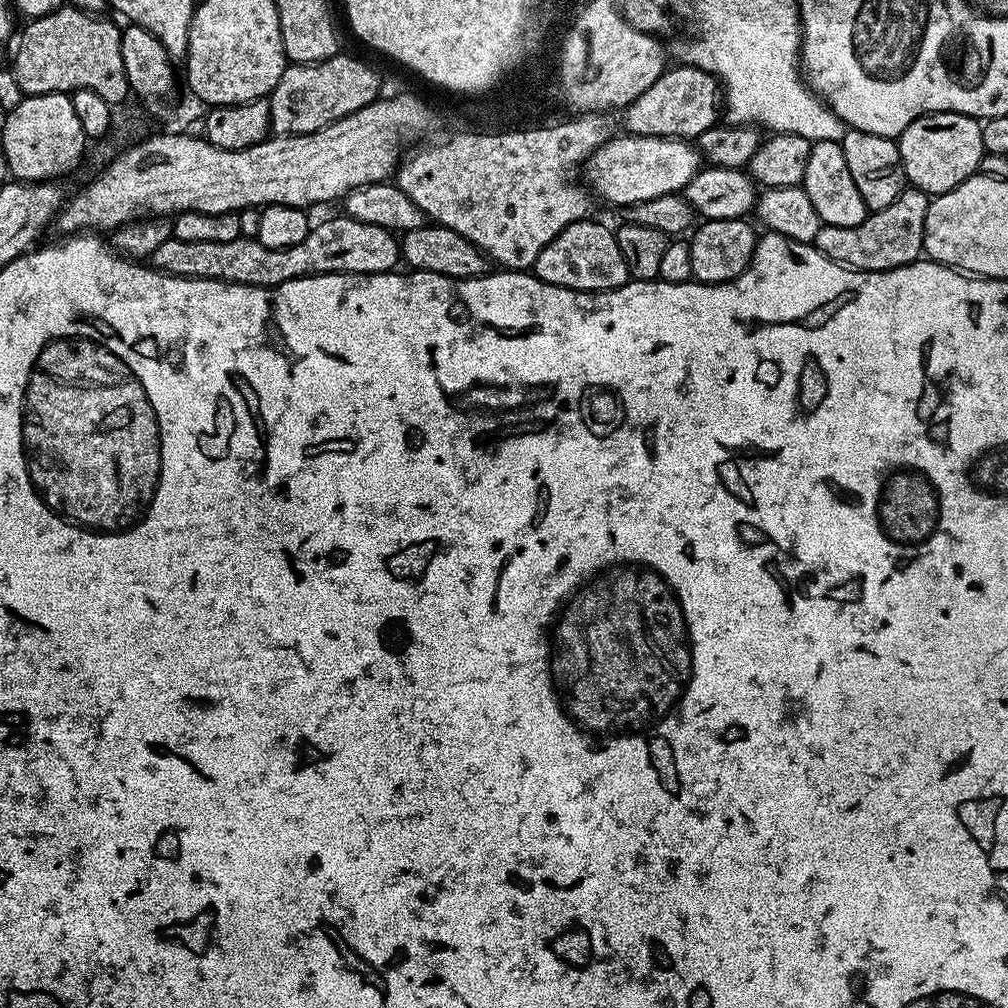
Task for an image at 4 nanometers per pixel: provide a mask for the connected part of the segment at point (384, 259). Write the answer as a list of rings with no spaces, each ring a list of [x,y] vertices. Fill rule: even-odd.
[[[337,214],[320,225],[309,227],[306,238],[298,246],[267,248],[255,238],[234,242],[182,242],[167,240],[154,250],[151,267],[168,276],[185,276],[203,280],[225,280],[228,284],[249,284],[255,288],[277,288],[282,282],[303,276],[325,276],[331,272],[357,272],[367,276],[373,272],[390,272],[401,263],[400,240],[382,226],[358,222]]]

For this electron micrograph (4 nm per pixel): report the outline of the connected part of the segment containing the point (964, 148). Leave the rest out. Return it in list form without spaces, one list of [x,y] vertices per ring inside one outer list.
[[[931,112],[929,116],[919,116],[904,133],[898,137],[900,157],[904,167],[904,179],[911,187],[920,188],[929,197],[940,196],[944,192],[954,190],[954,186],[977,175],[980,159],[986,155],[982,146],[981,121],[974,116],[963,116],[957,112]]]

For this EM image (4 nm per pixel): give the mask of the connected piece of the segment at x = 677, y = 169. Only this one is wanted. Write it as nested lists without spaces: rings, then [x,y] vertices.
[[[613,135],[586,161],[591,191],[612,204],[631,206],[662,198],[662,194],[683,193],[690,178],[702,167],[701,153],[689,141],[677,140],[675,136],[623,135]]]

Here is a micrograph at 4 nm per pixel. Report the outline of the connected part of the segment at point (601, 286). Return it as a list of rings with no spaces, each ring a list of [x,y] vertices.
[[[579,220],[566,226],[566,230],[538,254],[534,274],[543,284],[572,288],[575,292],[608,292],[629,283],[626,258],[622,258],[615,231],[604,224],[595,224],[594,220]]]

